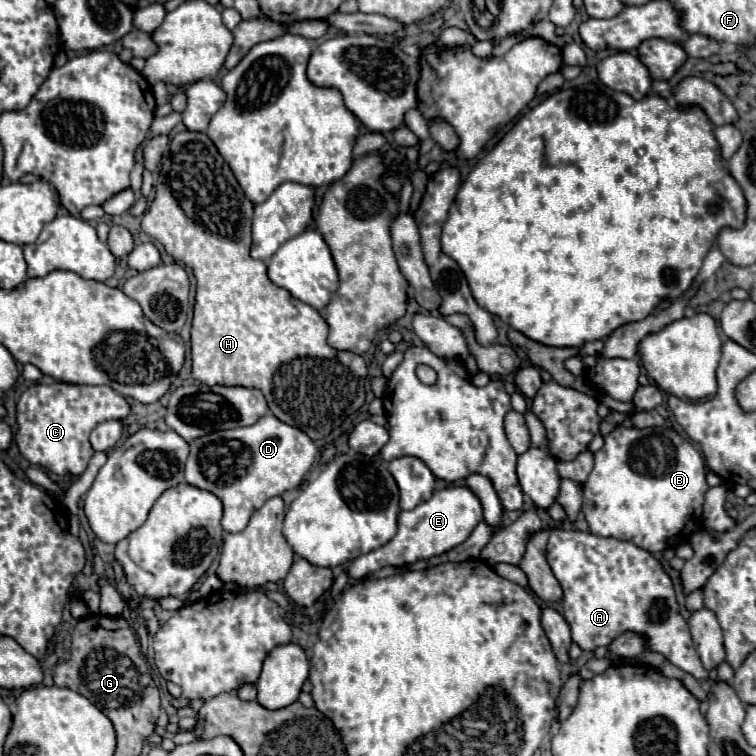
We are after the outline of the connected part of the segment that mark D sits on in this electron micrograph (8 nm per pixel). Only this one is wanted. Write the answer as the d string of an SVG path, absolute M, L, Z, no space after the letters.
M265 415L251 427L215 431L193 439L185 463L185 481L217 495L223 503L221 527L227 533L239 533L267 499L295 489L303 481L315 455L317 447L303 431L279 421L275 415Z

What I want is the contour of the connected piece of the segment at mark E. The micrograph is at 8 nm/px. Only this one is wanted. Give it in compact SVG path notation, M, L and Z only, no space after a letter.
M445 487L441 491L435 491L433 497L421 503L419 507L411 511L401 511L397 535L391 541L387 541L383 547L357 557L349 565L347 573L353 579L363 579L369 573L375 573L389 565L399 567L399 565L409 565L415 561L431 559L435 555L443 555L449 549L461 545L481 521L483 521L481 503L469 487Z

